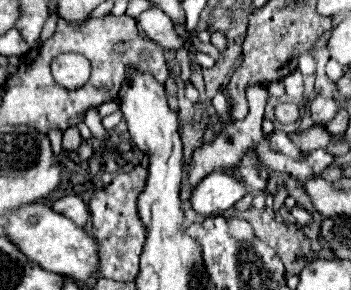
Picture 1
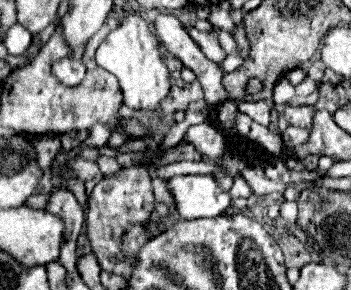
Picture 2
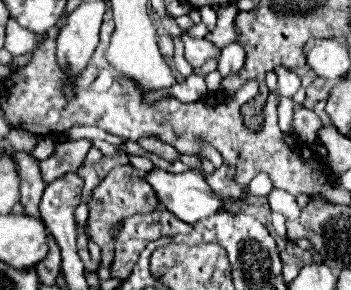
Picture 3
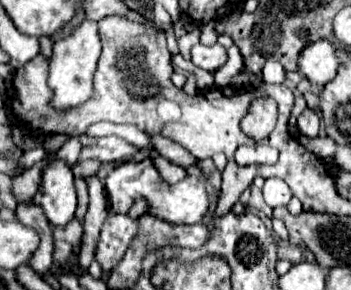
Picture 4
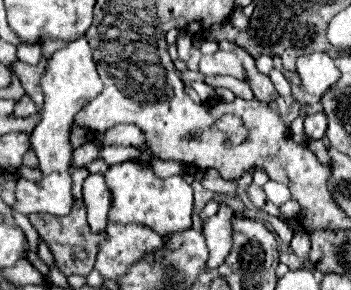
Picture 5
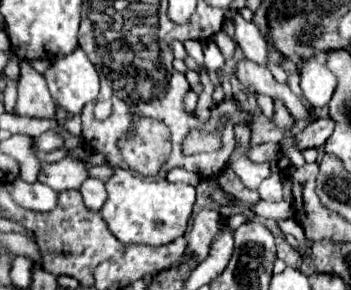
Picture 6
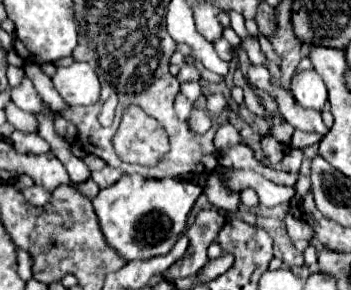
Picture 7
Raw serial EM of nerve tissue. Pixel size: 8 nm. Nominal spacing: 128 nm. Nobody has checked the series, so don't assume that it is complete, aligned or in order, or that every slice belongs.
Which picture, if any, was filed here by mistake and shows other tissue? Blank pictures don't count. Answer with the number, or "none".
none

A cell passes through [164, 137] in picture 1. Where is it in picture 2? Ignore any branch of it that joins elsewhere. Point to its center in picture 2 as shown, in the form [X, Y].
[132, 53]

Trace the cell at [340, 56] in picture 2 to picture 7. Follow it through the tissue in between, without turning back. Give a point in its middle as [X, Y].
[309, 89]

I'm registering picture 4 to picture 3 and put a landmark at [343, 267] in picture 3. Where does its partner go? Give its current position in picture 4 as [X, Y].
[341, 263]

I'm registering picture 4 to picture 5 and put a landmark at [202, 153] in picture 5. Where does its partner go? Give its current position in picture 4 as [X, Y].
[207, 147]

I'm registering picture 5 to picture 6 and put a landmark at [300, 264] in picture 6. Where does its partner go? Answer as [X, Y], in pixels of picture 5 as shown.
[299, 266]

